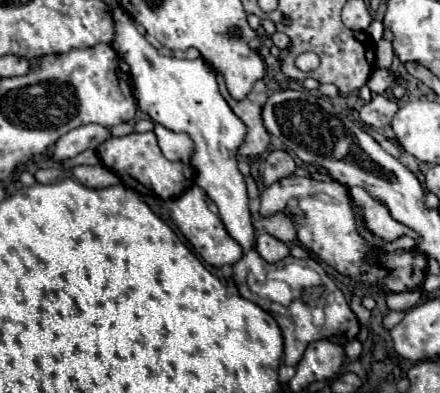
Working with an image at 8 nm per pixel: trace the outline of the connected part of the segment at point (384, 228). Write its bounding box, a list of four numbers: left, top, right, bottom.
[349,186,417,242]

